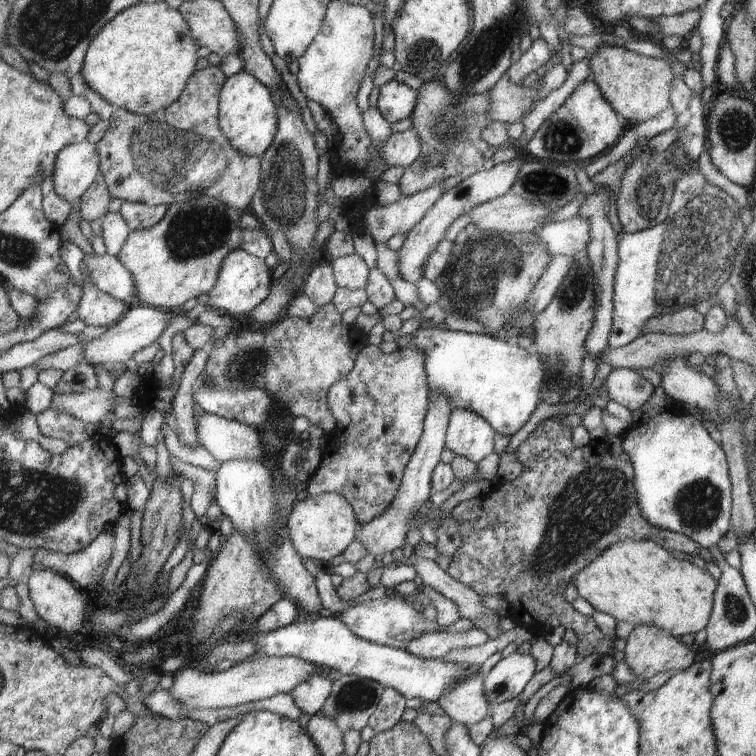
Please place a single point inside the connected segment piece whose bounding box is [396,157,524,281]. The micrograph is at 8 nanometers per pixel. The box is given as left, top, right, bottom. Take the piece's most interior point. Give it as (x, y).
(421, 241)

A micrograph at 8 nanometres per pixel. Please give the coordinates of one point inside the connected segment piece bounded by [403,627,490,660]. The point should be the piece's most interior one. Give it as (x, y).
(435, 645)

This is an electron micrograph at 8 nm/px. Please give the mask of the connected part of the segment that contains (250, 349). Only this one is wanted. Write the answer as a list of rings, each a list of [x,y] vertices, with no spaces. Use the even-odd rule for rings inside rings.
[[[330,302],[321,306],[311,317],[287,317],[270,323],[264,330],[243,330],[234,328],[222,339],[215,341],[209,350],[208,362],[203,372],[203,380],[216,389],[235,391],[238,389],[264,389],[276,402],[294,416],[306,416],[310,424],[323,430],[327,436],[335,431],[338,421],[327,402],[327,392],[335,383],[350,374],[355,367],[359,352],[368,345],[368,335],[355,324],[342,321],[341,314]]]

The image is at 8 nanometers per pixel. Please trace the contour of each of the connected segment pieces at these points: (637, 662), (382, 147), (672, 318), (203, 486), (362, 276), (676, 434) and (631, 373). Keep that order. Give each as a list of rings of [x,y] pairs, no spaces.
[[[637,625],[628,636],[623,652],[623,661],[628,664],[630,672],[644,681],[660,672],[680,672],[694,664],[694,652],[656,625]]]
[[[415,127],[401,133],[392,133],[379,144],[379,156],[388,167],[409,167],[419,158],[422,142]]]
[[[688,307],[672,314],[653,316],[647,320],[643,332],[687,335],[702,329],[704,321],[704,315],[696,312],[694,307]]]
[[[171,455],[169,458],[176,476],[183,475],[192,480],[194,491],[190,498],[192,510],[195,516],[202,520],[206,510],[212,504],[216,492],[215,472],[182,462],[178,457]]]
[[[356,253],[333,259],[331,267],[338,287],[346,287],[351,291],[365,288],[369,268]]]
[[[662,411],[648,420],[638,421],[622,432],[622,448],[634,466],[638,505],[644,518],[654,526],[680,533],[696,541],[702,550],[716,546],[716,542],[730,530],[730,510],[733,498],[730,498],[731,474],[728,474],[728,456],[724,456],[722,444],[716,444],[704,426],[700,424],[698,414],[670,414]]]
[[[614,367],[603,382],[610,400],[629,408],[639,409],[654,392],[648,379],[642,377],[637,369]]]

